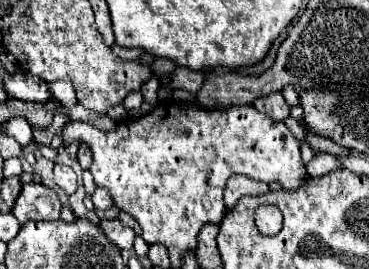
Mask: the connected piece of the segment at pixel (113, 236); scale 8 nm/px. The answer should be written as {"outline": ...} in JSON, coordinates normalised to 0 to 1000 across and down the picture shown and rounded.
{"outline":[[[276,814],[271,844],[282,859],[282,874],[293,874],[293,888],[304,903],[314,903],[325,926],[358,926],[363,903],[363,851],[331,836],[331,822],[298,822],[298,814]]]}

